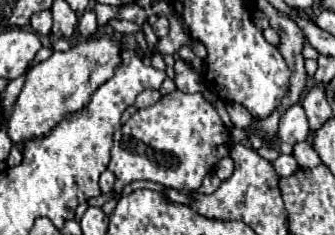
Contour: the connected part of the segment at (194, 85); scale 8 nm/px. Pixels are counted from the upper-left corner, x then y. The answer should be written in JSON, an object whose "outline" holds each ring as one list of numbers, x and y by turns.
{"outline":[[176,59,174,63,174,73,176,73,176,87,180,91,186,91,186,93,200,93,204,89,204,83,202,79,182,61,182,59]]}

